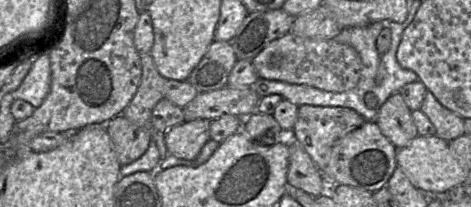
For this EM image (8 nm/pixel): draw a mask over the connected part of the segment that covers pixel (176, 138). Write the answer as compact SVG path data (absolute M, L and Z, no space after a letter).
M208 119L184 121L168 129L165 145L169 154L186 160L194 160L206 142L210 140Z

